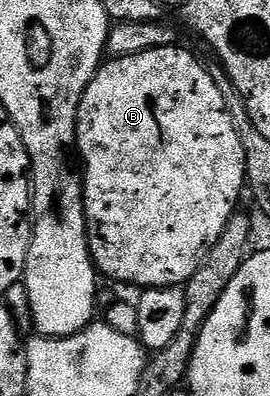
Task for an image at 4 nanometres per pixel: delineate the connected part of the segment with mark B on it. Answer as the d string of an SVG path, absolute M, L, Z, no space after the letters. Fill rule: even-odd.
M176 45L102 62L93 75L93 80L87 85L77 110L77 149L83 164L85 220L89 226L89 252L93 265L104 278L106 275L117 283L130 283L136 289L181 287L186 283L195 273L195 269L199 269L201 260L215 245L215 241L219 241L223 229L227 229L227 221L238 214L237 202L241 199L241 191L243 195L247 187L243 145L237 127L225 107L223 93L219 93L219 85L215 85L211 73L207 73L204 62Z

